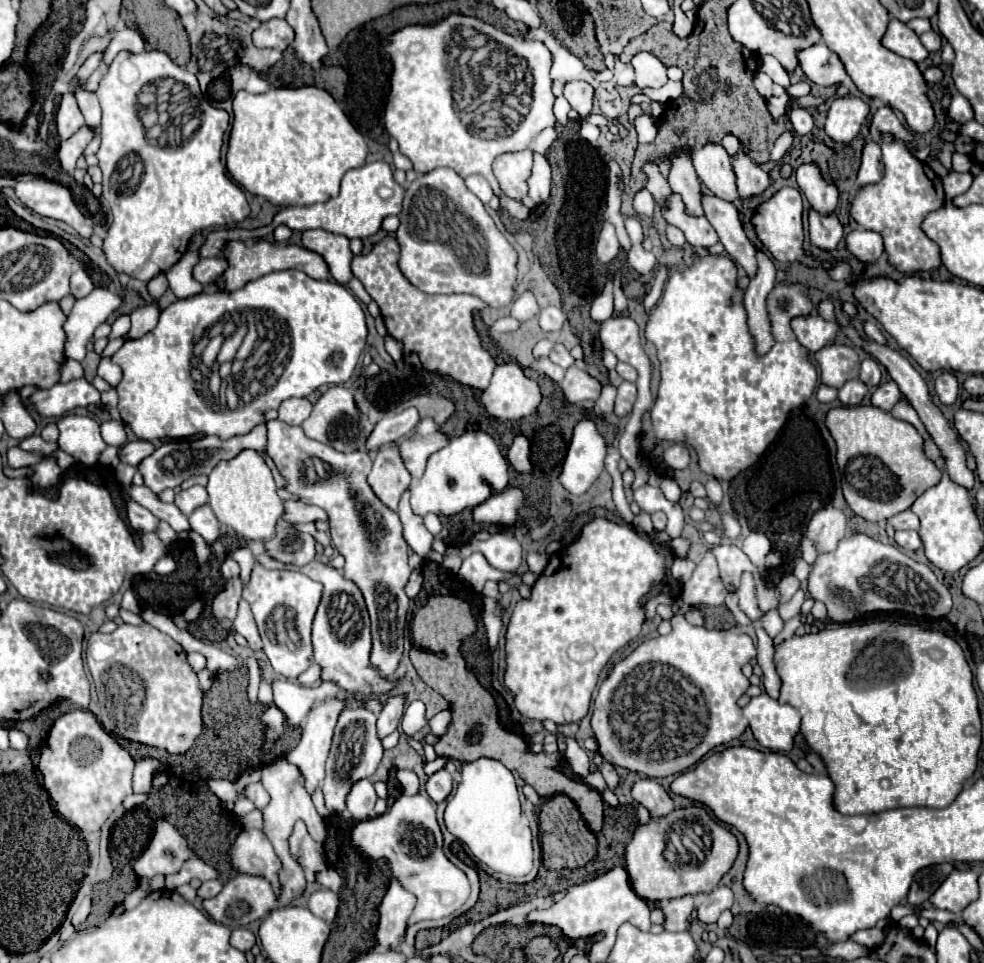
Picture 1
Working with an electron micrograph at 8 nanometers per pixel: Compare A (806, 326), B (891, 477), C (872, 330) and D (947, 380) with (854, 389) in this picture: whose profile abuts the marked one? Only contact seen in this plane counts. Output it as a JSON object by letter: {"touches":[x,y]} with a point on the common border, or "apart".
{"A":"apart","B":{"touches":[852,405]},"C":"apart","D":"apart"}

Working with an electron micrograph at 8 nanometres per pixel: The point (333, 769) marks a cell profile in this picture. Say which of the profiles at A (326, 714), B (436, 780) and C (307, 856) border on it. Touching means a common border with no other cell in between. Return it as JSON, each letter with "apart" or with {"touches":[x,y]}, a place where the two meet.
{"A":{"touches":[330,744]},"B":"apart","C":"apart"}

